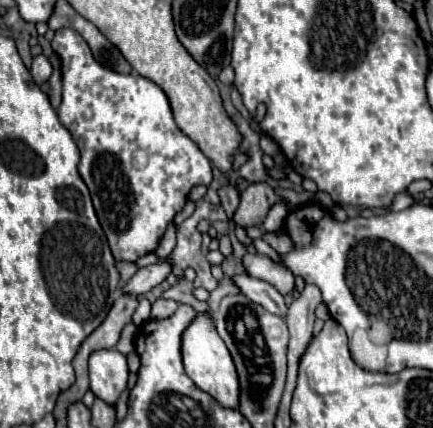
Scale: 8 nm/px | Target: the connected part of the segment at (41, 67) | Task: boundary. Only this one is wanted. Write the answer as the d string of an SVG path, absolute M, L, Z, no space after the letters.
M40 54L40 56L34 58L34 64L32 64L30 72L32 72L34 82L36 82L36 84L42 84L42 82L46 82L46 80L50 78L50 74L52 74L52 66L50 66L48 58L46 58L44 54Z

